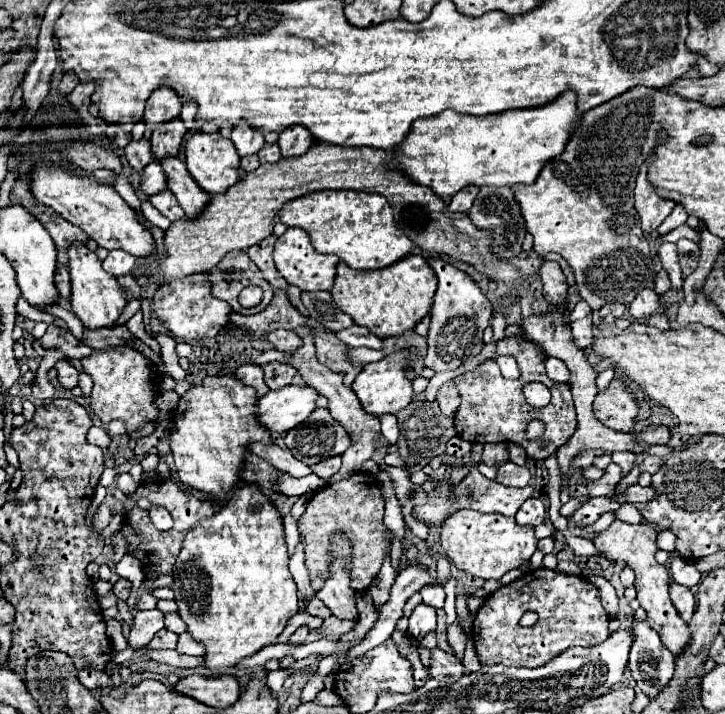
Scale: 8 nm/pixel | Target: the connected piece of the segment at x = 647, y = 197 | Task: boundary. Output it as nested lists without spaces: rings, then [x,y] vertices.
[[[649,156],[647,162],[641,166],[641,172],[637,176],[637,186],[635,186],[635,210],[639,214],[641,220],[641,228],[643,232],[653,232],[659,228],[659,224],[671,214],[671,210],[675,208],[675,202],[671,200],[663,200],[655,194],[655,188],[651,186],[651,182],[647,180],[647,166],[653,162],[653,158]]]

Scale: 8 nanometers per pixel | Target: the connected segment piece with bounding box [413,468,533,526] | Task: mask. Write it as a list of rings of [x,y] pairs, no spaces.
[[[473,468],[461,482],[457,488],[451,488],[449,484],[441,484],[441,486],[435,486],[435,488],[429,488],[427,486],[421,486],[423,490],[417,492],[413,496],[413,504],[415,504],[415,514],[419,520],[427,522],[427,524],[435,524],[435,526],[441,526],[445,518],[449,518],[451,512],[455,510],[461,510],[461,508],[473,508],[477,512],[497,512],[497,514],[503,514],[503,516],[515,516],[515,512],[521,508],[521,504],[533,496],[533,488],[531,486],[525,486],[525,488],[509,488],[509,486],[503,486],[495,480],[489,480],[485,478],[477,468]]]

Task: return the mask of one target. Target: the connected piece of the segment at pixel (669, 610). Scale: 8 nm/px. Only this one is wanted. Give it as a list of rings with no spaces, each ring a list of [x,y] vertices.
[[[615,520],[605,532],[601,532],[595,538],[593,544],[597,546],[597,550],[601,550],[607,556],[607,560],[625,562],[635,570],[637,600],[639,600],[641,608],[647,612],[649,626],[661,636],[661,642],[665,644],[665,648],[673,656],[679,656],[679,654],[683,654],[683,650],[691,642],[691,630],[689,630],[687,622],[683,622],[683,618],[679,618],[679,614],[677,614],[677,610],[669,598],[669,572],[653,556],[657,552],[655,536],[657,536],[657,530],[651,524],[633,526],[633,524],[625,524],[621,520]]]

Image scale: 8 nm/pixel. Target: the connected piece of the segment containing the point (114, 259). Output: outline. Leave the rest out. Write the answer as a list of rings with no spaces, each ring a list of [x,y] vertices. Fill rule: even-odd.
[[[111,250],[109,256],[103,260],[103,268],[107,274],[119,278],[131,274],[131,270],[135,268],[135,258],[123,250]]]

